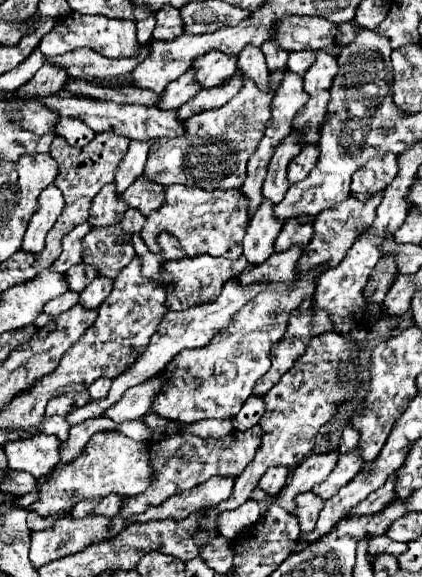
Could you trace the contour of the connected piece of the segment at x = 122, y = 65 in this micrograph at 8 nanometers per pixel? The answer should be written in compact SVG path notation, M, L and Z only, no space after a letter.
M149 46L139 48L139 56L135 58L121 58L121 60L109 60L101 56L95 50L73 50L71 54L47 58L43 56L45 62L51 62L55 66L63 66L67 70L69 78L79 78L79 80L111 80L115 76L125 76L129 74L149 52Z

